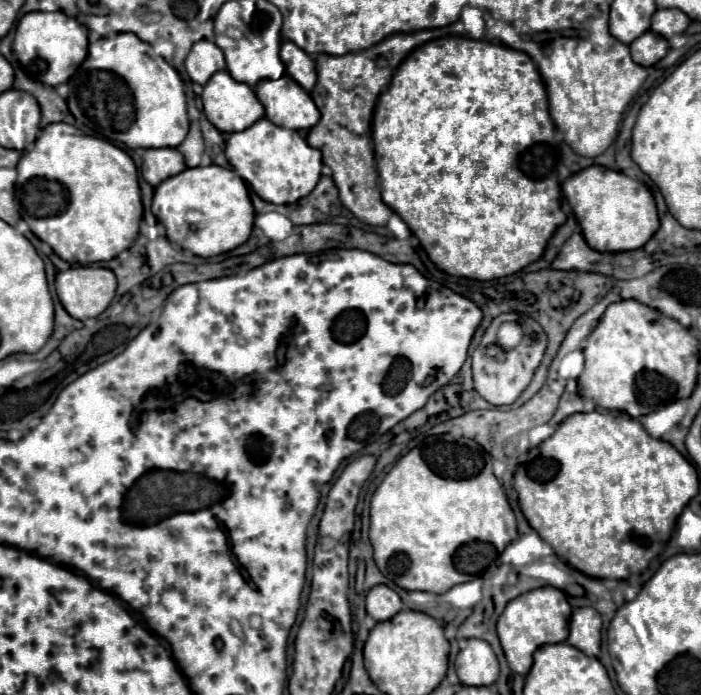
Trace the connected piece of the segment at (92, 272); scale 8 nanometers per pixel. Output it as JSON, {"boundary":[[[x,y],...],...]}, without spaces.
{"boundary":[[[70,267],[56,275],[56,295],[80,321],[98,317],[112,301],[116,275],[104,267]]]}

